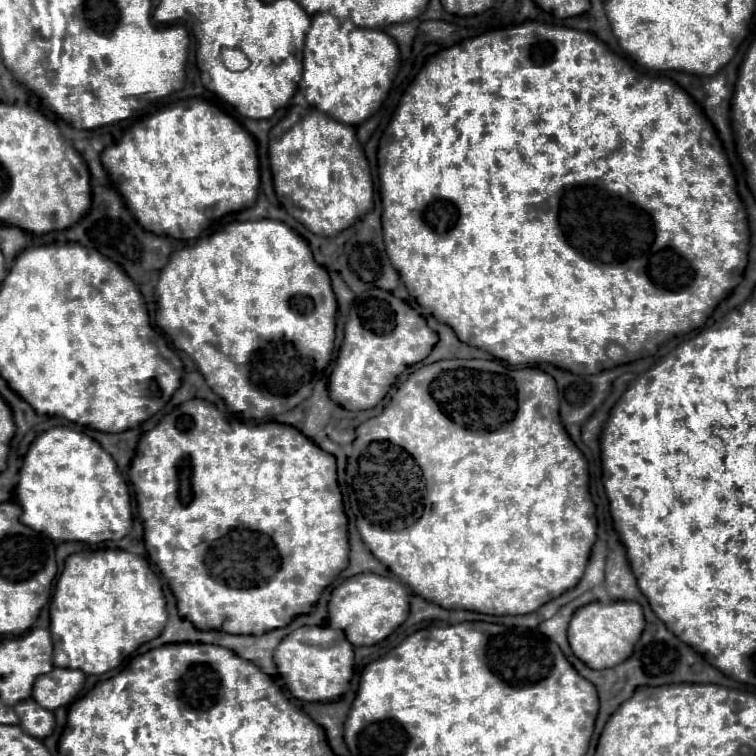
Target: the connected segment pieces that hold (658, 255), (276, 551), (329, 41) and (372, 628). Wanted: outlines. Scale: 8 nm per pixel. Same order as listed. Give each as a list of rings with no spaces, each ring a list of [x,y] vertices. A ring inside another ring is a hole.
[[[525,21],[517,27],[509,27],[509,29],[490,29],[481,35],[453,45],[453,47],[442,48],[439,53],[432,55],[427,61],[425,67],[417,73],[415,79],[405,91],[399,107],[391,119],[391,123],[387,125],[381,141],[379,141],[379,149],[377,149],[377,167],[379,167],[379,179],[381,179],[381,203],[383,203],[383,215],[381,215],[381,223],[383,223],[383,239],[387,245],[387,255],[391,257],[391,265],[395,265],[395,269],[399,271],[409,295],[425,309],[433,311],[433,317],[439,323],[449,325],[455,335],[459,337],[459,341],[463,341],[465,345],[471,347],[479,347],[487,353],[491,353],[497,359],[503,359],[507,363],[514,366],[535,366],[539,363],[551,363],[555,367],[561,367],[565,371],[571,371],[575,375],[591,375],[591,373],[599,373],[603,369],[613,369],[617,365],[636,361],[645,353],[649,353],[649,347],[658,346],[665,339],[673,337],[673,335],[681,335],[681,333],[691,333],[693,329],[701,327],[707,317],[713,313],[713,309],[719,305],[721,299],[725,299],[743,279],[743,271],[747,265],[747,251],[750,248],[750,232],[747,227],[747,213],[745,207],[737,195],[735,189],[735,179],[729,167],[729,161],[723,153],[723,147],[719,145],[719,137],[715,133],[715,127],[711,125],[711,121],[705,119],[703,111],[699,109],[699,105],[673,81],[669,79],[651,79],[645,75],[639,75],[625,59],[613,55],[593,33],[587,31],[577,31],[577,29],[567,29],[567,27],[553,27],[553,25],[543,25],[539,21]],[[627,141],[631,141],[631,161],[627,161]]]
[[[193,399],[175,407],[165,415],[159,425],[147,431],[139,443],[135,457],[131,461],[129,479],[137,497],[137,511],[145,527],[145,547],[153,565],[167,579],[173,595],[177,597],[179,615],[189,619],[197,629],[217,629],[231,635],[263,635],[271,629],[285,627],[293,617],[309,613],[323,589],[333,583],[333,579],[347,567],[349,539],[347,539],[347,515],[343,511],[343,497],[337,485],[335,457],[319,449],[311,439],[307,439],[299,429],[283,423],[269,421],[263,425],[245,425],[230,419],[203,399]]]
[[[317,13],[303,47],[303,85],[307,101],[329,117],[359,125],[371,117],[387,97],[397,73],[397,43],[381,29],[361,29],[329,13]]]
[[[361,573],[349,577],[341,585],[331,591],[329,599],[329,625],[333,629],[343,629],[347,639],[357,645],[377,645],[385,637],[389,637],[409,613],[409,593],[403,583],[397,579],[381,577],[375,573]]]

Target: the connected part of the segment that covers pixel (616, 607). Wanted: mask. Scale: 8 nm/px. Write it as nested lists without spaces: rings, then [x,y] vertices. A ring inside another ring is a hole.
[[[615,601],[615,603],[589,603],[575,611],[573,619],[569,621],[567,637],[573,653],[591,669],[607,669],[623,663],[631,651],[637,639],[641,637],[641,631],[645,627],[643,609],[639,603],[633,601]]]

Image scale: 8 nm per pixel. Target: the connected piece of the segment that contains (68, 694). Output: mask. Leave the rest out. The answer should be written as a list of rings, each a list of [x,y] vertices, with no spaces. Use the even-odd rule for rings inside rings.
[[[55,667],[51,673],[39,675],[33,685],[33,699],[39,701],[45,709],[57,709],[61,705],[69,705],[77,693],[81,691],[85,681],[85,673],[77,669],[59,669]]]

